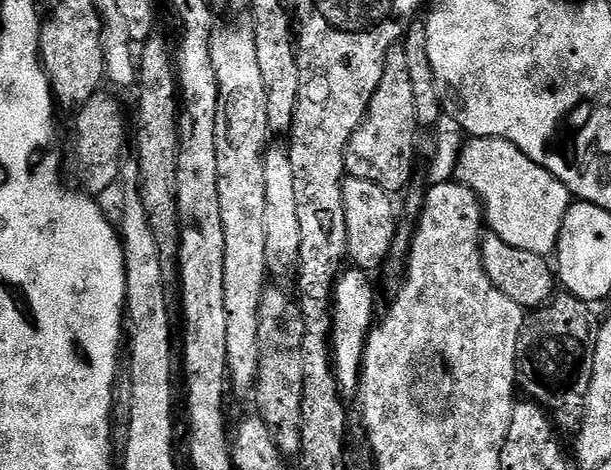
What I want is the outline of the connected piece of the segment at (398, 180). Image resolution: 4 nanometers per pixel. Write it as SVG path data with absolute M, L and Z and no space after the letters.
M397 47L386 55L382 83L378 83L378 91L368 108L368 116L358 131L354 131L346 147L345 174L378 183L378 187L390 195L396 195L399 189L407 190L413 184L412 168L416 165L416 132L418 126L414 111L414 87L410 83L406 51Z

